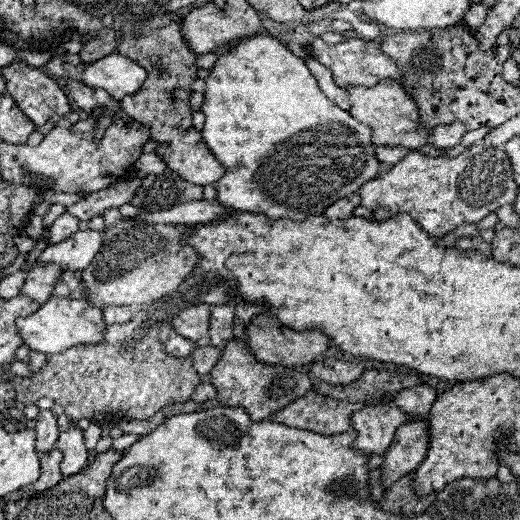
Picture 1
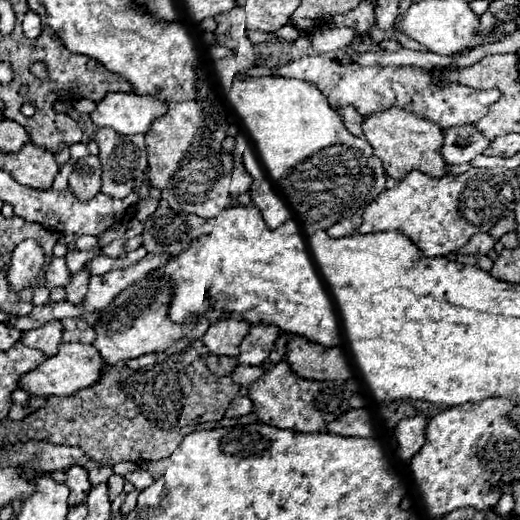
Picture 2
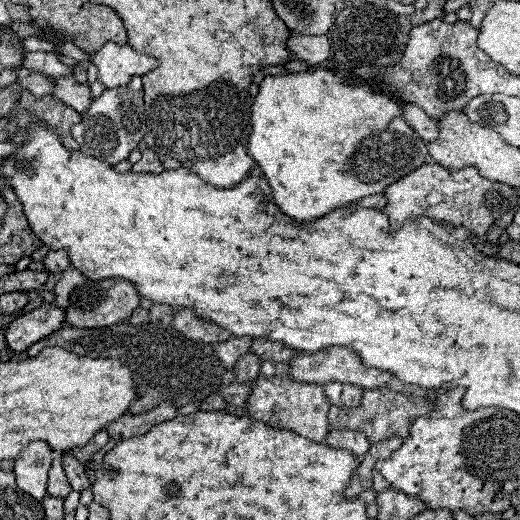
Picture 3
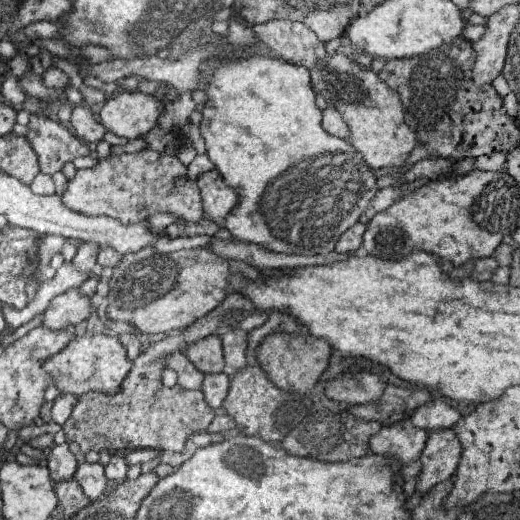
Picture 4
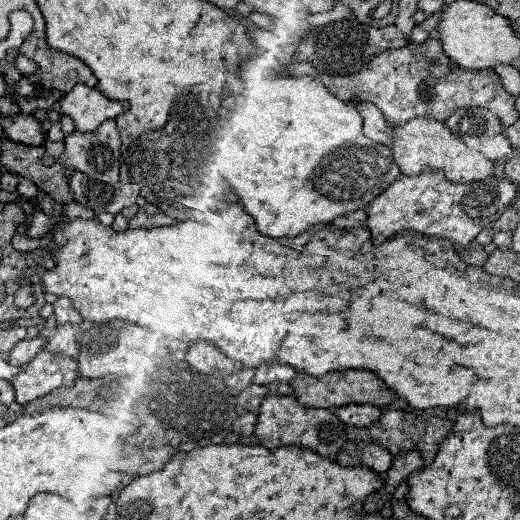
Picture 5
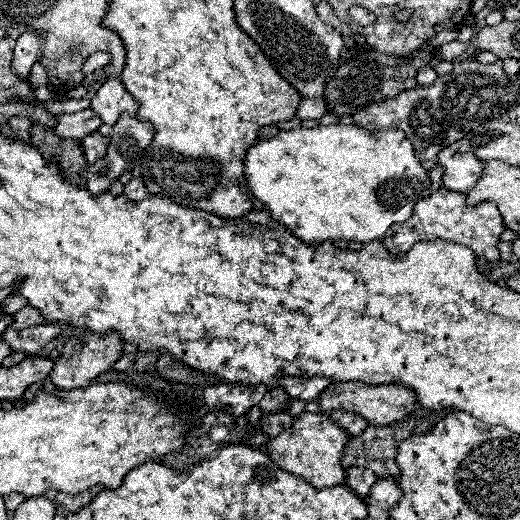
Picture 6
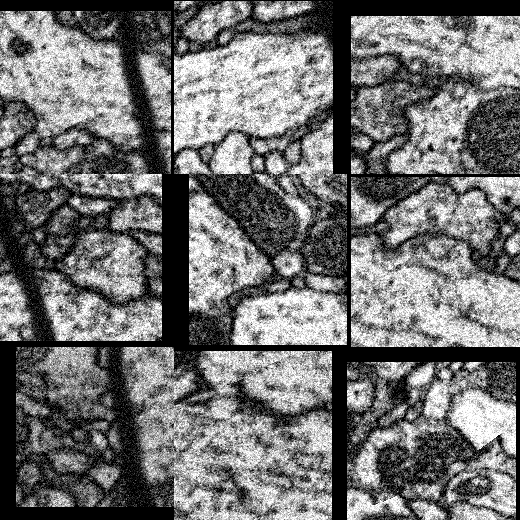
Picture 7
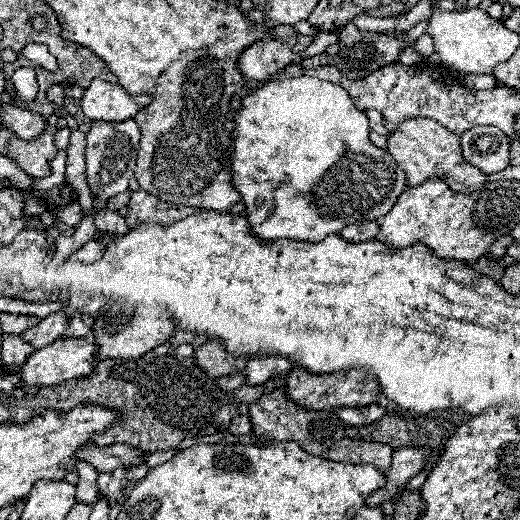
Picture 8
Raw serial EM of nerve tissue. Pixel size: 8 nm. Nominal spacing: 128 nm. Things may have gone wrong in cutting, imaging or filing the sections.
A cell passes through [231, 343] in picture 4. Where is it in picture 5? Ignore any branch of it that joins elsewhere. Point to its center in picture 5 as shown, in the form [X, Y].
[270, 373]

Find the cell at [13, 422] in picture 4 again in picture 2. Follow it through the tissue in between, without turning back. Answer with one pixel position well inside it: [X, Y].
[0, 380]

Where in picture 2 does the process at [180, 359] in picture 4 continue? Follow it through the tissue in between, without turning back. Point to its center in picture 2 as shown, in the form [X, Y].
[222, 367]

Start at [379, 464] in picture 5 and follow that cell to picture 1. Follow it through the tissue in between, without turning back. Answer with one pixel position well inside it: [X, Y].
[319, 413]

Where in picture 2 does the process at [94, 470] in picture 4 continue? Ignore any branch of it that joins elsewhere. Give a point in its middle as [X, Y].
[98, 507]

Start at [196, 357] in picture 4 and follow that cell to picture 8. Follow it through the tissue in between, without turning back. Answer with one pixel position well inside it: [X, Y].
[212, 358]

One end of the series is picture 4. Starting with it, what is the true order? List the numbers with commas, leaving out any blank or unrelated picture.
4, 1, 2, 8, 5, 3, 7, 6

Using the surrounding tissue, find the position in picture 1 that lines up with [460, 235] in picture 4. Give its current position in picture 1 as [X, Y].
[447, 210]

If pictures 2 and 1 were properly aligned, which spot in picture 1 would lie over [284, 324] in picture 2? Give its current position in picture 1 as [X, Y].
[250, 312]

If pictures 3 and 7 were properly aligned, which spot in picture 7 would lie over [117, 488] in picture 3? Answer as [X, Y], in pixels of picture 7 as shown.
[314, 171]

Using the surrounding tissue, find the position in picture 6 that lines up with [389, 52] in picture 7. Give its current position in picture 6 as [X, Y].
[396, 388]

